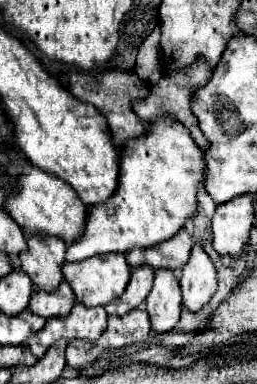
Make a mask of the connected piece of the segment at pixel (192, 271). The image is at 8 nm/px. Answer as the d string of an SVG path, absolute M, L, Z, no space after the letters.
M193 244L189 262L181 270L181 290L183 304L197 312L201 310L217 290L217 270L209 256L203 252L201 244Z

